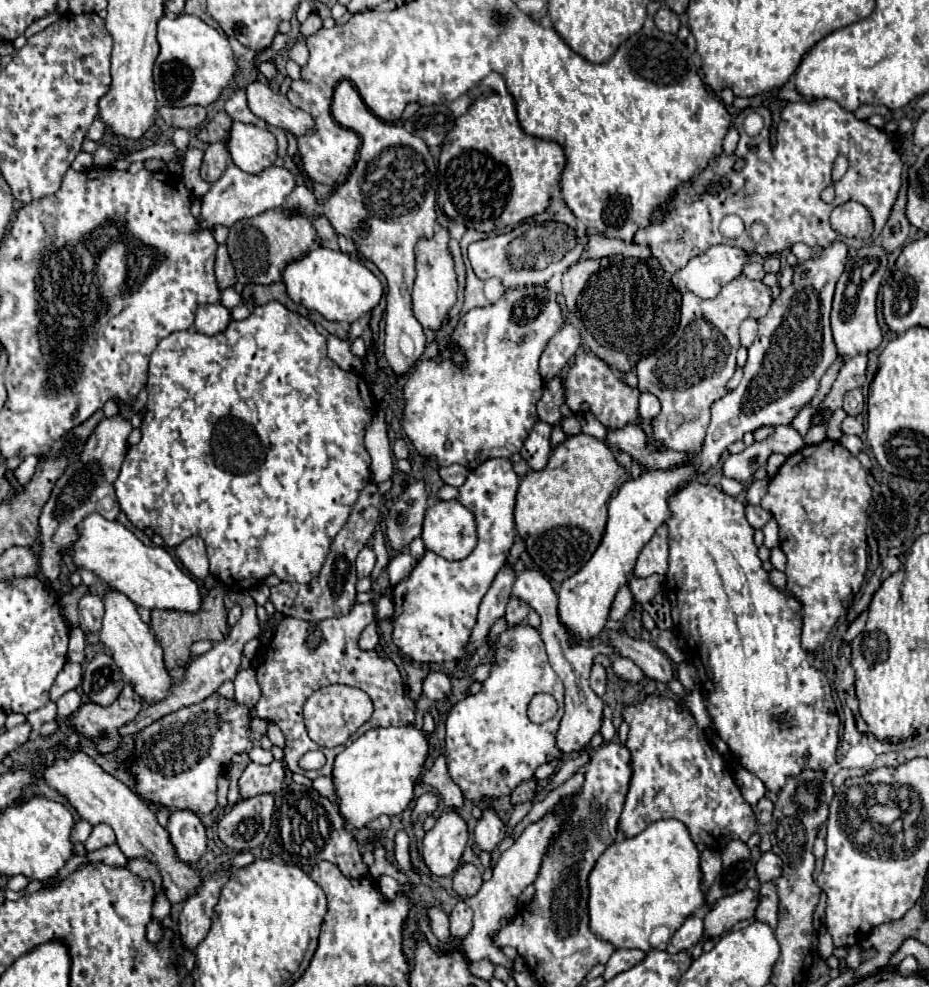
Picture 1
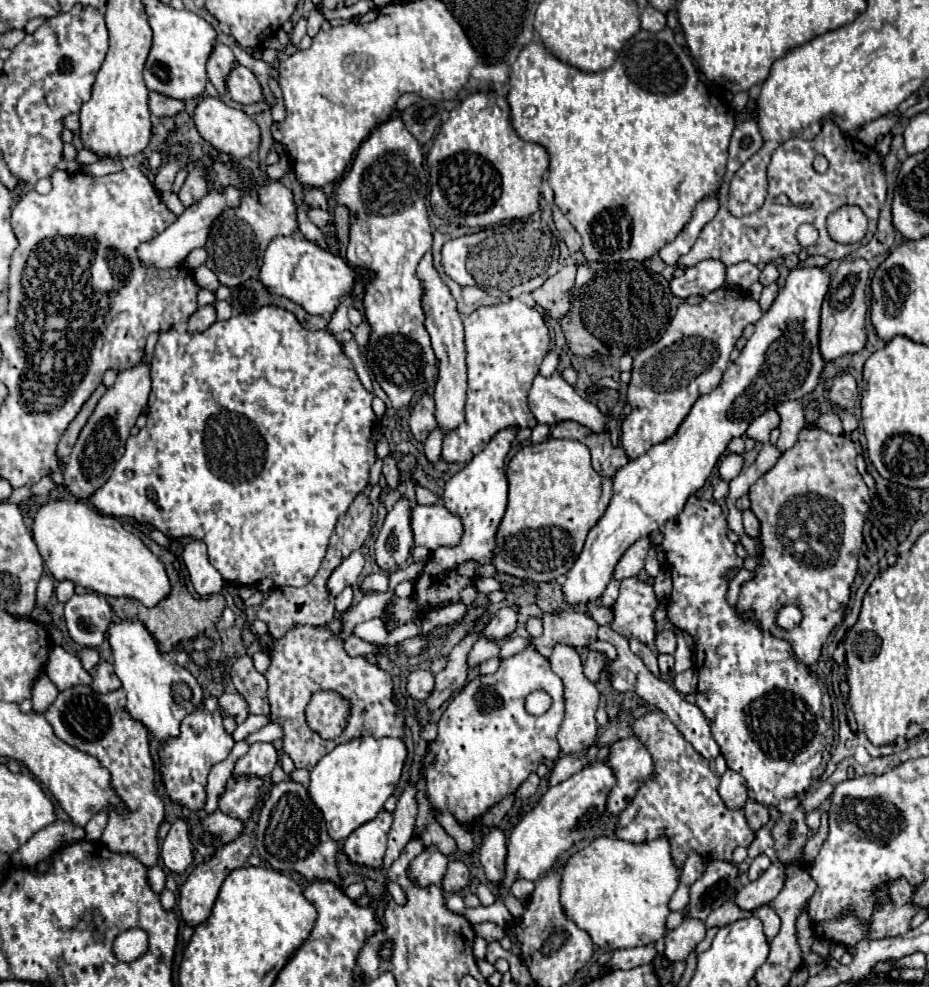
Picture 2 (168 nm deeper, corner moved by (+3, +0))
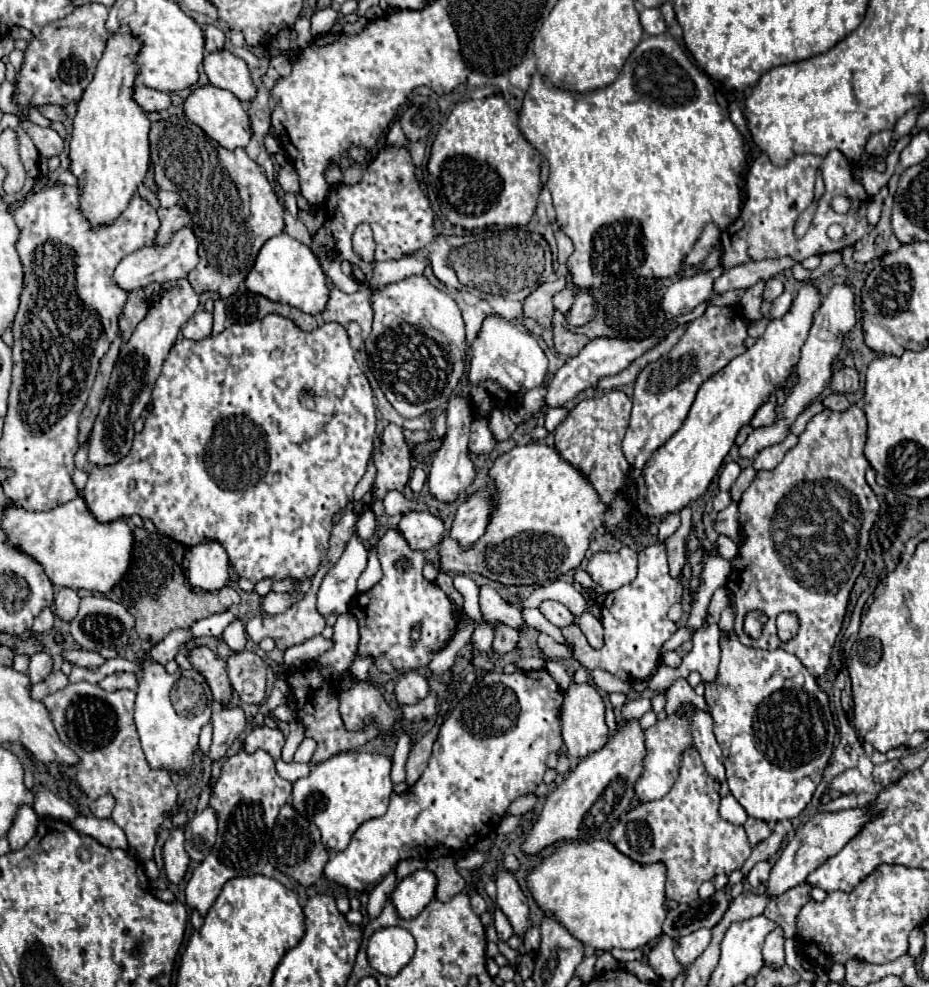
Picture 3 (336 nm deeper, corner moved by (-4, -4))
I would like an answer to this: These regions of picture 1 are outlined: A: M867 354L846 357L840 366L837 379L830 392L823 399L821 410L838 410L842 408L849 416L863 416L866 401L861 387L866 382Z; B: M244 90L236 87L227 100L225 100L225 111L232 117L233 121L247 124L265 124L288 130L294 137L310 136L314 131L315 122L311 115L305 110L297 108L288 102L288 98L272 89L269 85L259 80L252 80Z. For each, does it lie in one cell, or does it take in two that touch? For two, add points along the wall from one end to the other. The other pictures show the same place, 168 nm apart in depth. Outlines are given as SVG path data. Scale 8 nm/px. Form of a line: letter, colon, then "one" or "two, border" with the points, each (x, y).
A: two, border (860, 388), (854, 387), (849, 389), (842, 396), (842, 407)
B: two, border (245, 91), (248, 108), (261, 122)

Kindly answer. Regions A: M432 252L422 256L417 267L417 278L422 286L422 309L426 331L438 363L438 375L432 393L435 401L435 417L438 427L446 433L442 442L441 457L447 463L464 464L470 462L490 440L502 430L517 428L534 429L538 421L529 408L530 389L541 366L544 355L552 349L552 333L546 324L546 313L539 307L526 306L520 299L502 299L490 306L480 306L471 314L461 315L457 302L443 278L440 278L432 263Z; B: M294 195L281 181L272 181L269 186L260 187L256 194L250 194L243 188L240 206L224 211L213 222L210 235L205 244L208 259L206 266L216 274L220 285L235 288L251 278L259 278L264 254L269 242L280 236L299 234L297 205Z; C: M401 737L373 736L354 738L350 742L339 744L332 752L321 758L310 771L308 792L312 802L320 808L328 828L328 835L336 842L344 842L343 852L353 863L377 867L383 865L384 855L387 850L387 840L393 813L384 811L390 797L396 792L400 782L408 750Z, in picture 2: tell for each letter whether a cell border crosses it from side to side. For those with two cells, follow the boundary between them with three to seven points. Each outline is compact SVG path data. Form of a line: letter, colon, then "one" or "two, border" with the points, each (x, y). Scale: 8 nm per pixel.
A: two, border (462, 316), (465, 364), (467, 367), (464, 417), (458, 425), (447, 433)
B: one
C: two, border (383, 809), (372, 819), (362, 823), (344, 842)

